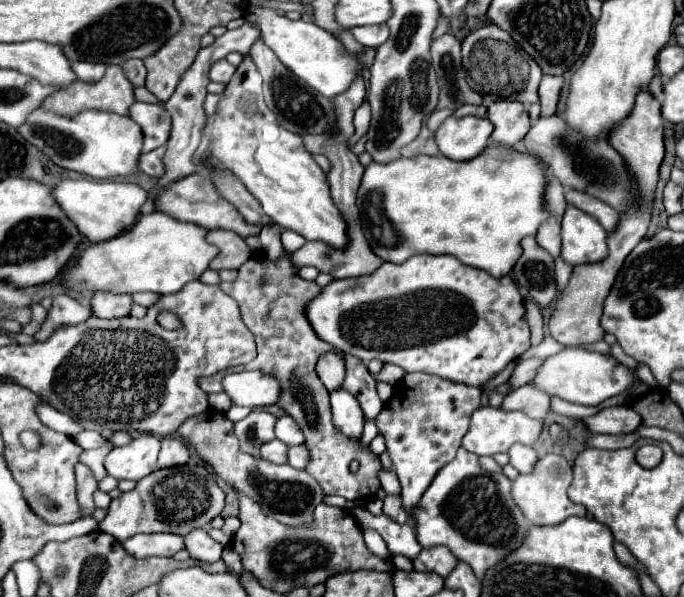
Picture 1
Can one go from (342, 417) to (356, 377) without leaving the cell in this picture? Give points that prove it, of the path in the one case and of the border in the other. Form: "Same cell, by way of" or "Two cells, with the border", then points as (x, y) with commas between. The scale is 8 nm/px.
Two cells, with the border (341, 388), (343, 390), (347, 390), (347, 392), (350, 392), (359, 401), (361, 410), (363, 411), (366, 421)

